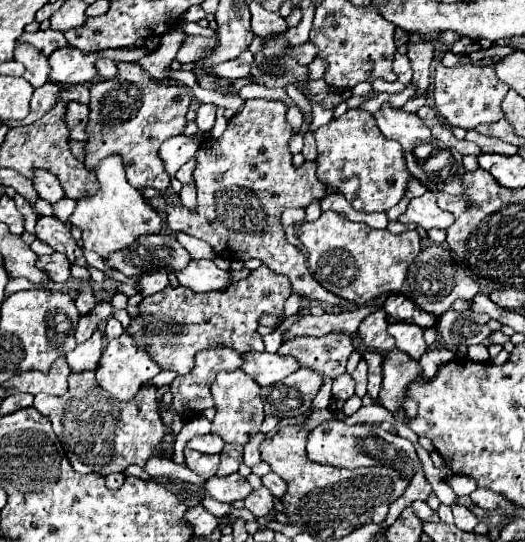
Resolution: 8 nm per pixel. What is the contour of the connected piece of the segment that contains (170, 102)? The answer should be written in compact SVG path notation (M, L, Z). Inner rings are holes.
M119 63L119 73L113 79L107 81L99 81L99 83L91 83L89 91L91 91L91 101L89 101L89 121L87 121L87 139L85 139L85 169L93 171L101 159L109 157L109 155L121 155L123 163L125 163L125 171L127 171L127 179L133 187L137 189L145 189L145 187L155 187L161 193L169 187L169 175L165 171L165 165L159 157L159 147L165 139L175 137L175 135L183 135L185 127L187 127L187 111L189 111L189 89L185 85L179 83L159 83L155 79L151 79L151 75L141 69L141 65L137 63Z

